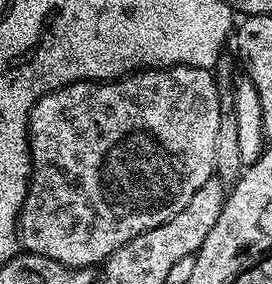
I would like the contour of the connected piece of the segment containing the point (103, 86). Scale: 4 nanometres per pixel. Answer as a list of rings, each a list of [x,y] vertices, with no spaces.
[[[157,67],[140,69],[110,81],[84,81],[71,83],[68,87],[58,87],[56,91],[41,96],[31,110],[27,121],[27,134],[31,145],[31,184],[27,187],[27,196],[19,211],[19,241],[24,252],[41,254],[52,258],[61,265],[79,268],[94,268],[121,245],[133,241],[141,233],[169,221],[193,198],[193,193],[205,185],[215,175],[213,153],[217,149],[217,125],[221,121],[219,108],[219,85],[216,76],[205,67]]]

